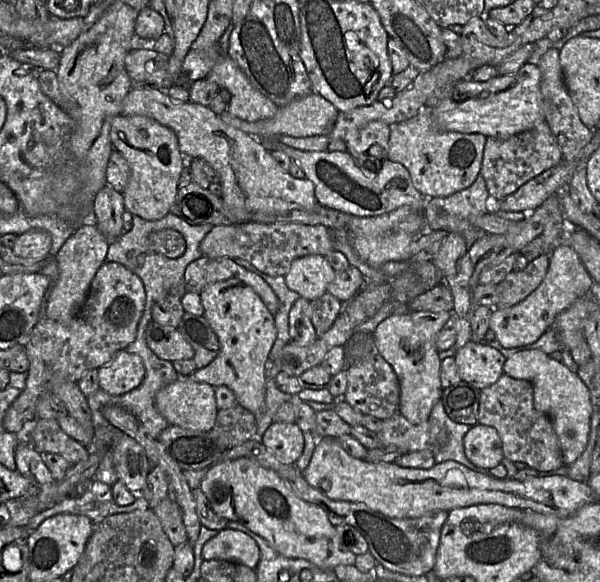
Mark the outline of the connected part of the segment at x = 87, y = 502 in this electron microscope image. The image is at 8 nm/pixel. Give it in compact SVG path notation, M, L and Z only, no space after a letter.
M94 479L82 496L66 498L53 507L36 514L29 520L27 529L29 532L34 531L47 518L62 513L84 515L90 518L93 523L97 523L114 514L151 509L142 493L135 493L135 495L136 499L132 504L119 506L113 499L111 486Z

